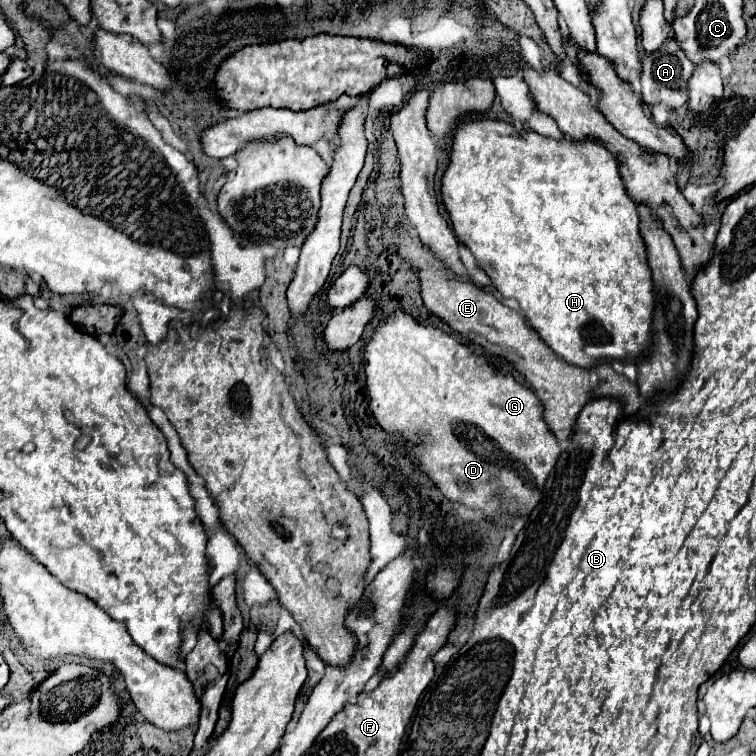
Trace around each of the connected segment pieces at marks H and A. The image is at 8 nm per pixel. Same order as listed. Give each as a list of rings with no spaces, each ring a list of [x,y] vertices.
[[[467,118],[463,124],[455,128],[453,144],[449,152],[449,164],[443,174],[441,182],[441,198],[443,206],[451,218],[455,236],[469,248],[475,256],[479,268],[491,278],[493,286],[501,292],[503,298],[513,298],[519,302],[521,312],[525,314],[527,324],[541,336],[541,340],[565,362],[591,368],[599,360],[637,360],[641,356],[641,348],[649,348],[651,320],[653,320],[653,306],[655,306],[655,292],[651,282],[651,272],[647,266],[647,254],[643,246],[643,238],[639,236],[639,216],[637,204],[627,196],[623,186],[619,164],[615,156],[595,140],[553,140],[545,138],[533,130],[517,130],[513,124],[503,120],[489,120],[489,118]]]
[[[675,38],[667,40],[657,52],[645,54],[641,72],[643,100],[647,104],[663,102],[671,110],[675,106],[683,106],[685,96],[681,90],[687,88],[693,68],[695,64],[685,56]]]

